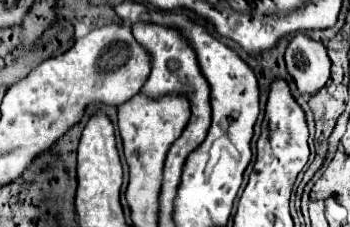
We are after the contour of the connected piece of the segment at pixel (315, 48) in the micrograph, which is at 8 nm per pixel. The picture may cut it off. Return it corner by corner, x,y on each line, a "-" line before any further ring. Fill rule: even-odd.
295,35
285,51
287,71
293,77
301,95
315,95
319,93
327,79
331,61
327,57
325,45
309,39
307,35

